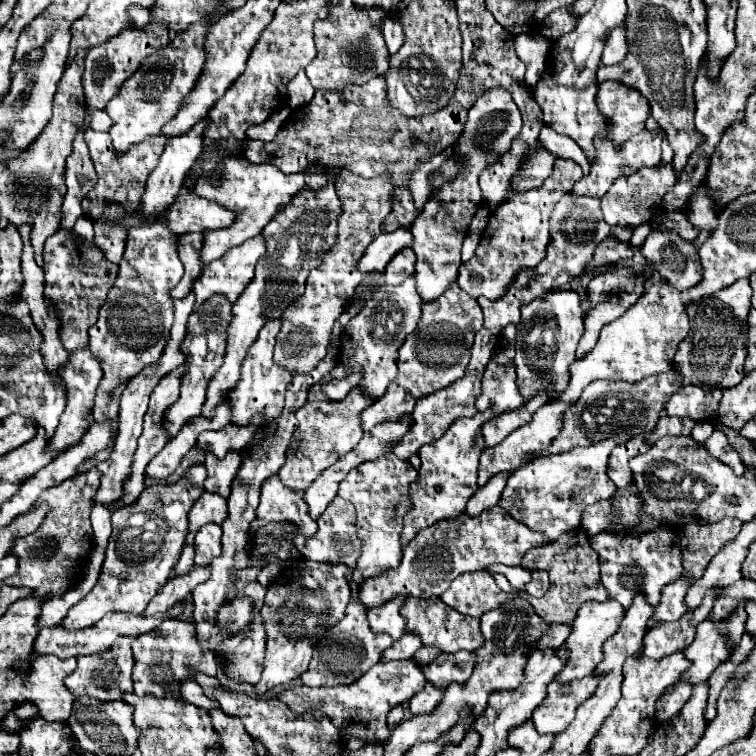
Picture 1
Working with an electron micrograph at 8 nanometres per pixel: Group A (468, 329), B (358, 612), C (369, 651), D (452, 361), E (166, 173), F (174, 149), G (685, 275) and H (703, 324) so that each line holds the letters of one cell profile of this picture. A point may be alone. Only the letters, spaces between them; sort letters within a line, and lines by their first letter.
A D
B C
E F
G
H

